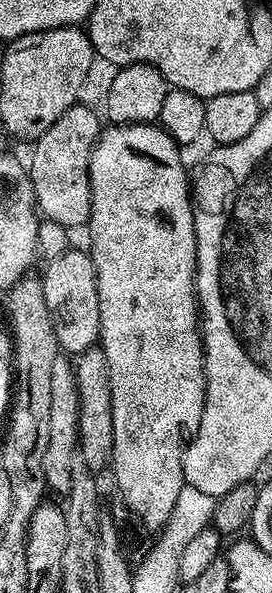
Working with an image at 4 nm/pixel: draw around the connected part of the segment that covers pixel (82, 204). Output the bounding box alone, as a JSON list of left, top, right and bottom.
[29,102,101,230]

